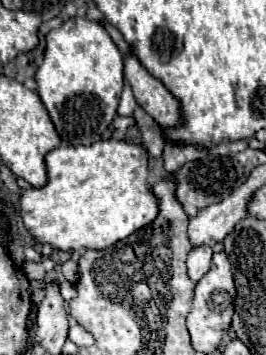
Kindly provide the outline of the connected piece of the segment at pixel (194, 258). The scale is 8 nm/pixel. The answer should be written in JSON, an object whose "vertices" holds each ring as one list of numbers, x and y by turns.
{"vertices":[[202,244,202,246,194,246,186,258,186,266,188,266,188,274,194,282,198,282,208,270,210,270,210,262,212,262,212,248]]}

